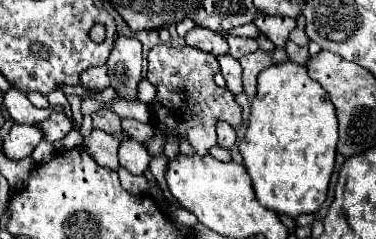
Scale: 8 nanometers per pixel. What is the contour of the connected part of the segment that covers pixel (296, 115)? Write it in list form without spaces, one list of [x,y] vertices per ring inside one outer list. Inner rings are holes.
[[[292,61],[272,65],[258,75],[258,93],[252,101],[252,111],[248,117],[246,135],[240,141],[238,149],[244,159],[244,167],[252,177],[252,185],[258,201],[278,215],[288,215],[296,219],[304,213],[316,213],[326,201],[330,175],[334,169],[338,143],[338,121],[334,115],[332,101],[320,83],[308,79],[306,67],[296,65]]]

